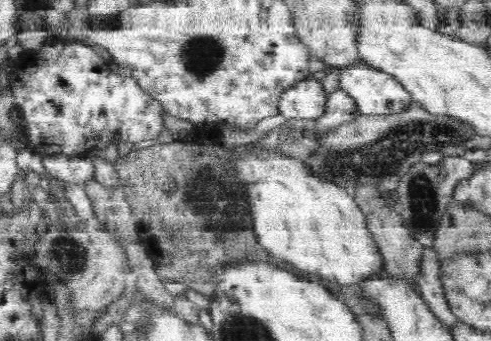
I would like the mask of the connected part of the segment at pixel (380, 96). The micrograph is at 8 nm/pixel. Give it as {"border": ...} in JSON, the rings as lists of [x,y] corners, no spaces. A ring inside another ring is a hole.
{"border":[[[358,62],[348,67],[340,68],[340,86],[357,101],[360,114],[392,115],[402,113],[414,105],[413,96],[395,75],[389,74],[377,67]]]}

